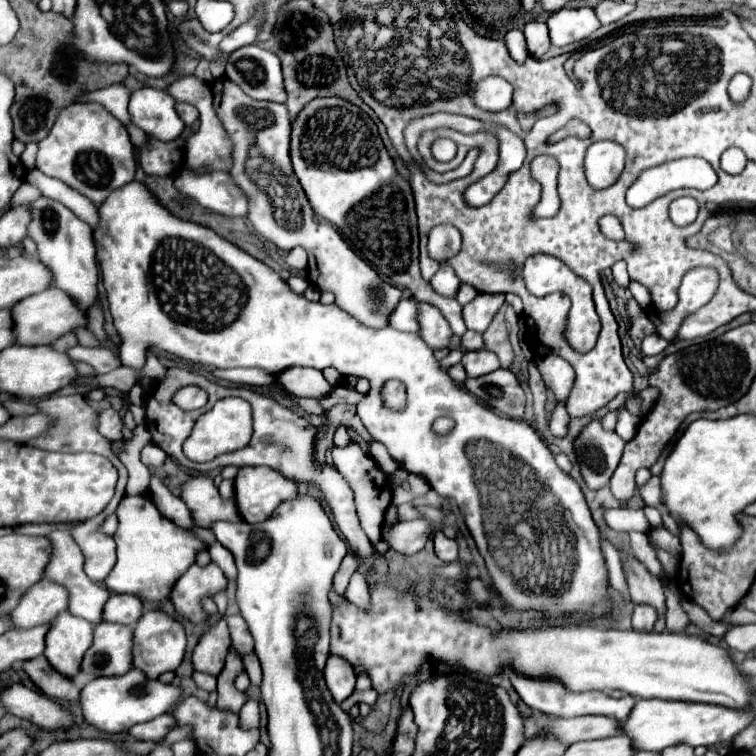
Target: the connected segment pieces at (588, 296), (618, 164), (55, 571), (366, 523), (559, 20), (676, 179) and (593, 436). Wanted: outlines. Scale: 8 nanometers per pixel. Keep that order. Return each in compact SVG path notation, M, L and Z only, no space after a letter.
M550 254L530 256L524 262L522 276L524 276L524 284L526 284L528 292L532 292L534 296L546 296L550 292L564 292L566 296L570 296L572 308L568 314L568 324L566 324L564 334L566 334L568 342L572 342L572 348L576 348L580 352L588 352L596 344L596 336L600 332L600 320L598 320L594 302L592 302L592 286L586 280L582 280L580 276L576 276L562 260L558 260L556 256L550 256Z
M594 142L586 150L584 170L586 180L592 188L608 188L612 186L624 168L624 150L616 142Z
M54 530L46 536L52 544L52 556L46 564L46 570L44 570L44 578L64 586L68 590L68 596L70 596L70 606L68 610L74 614L74 616L80 616L80 618L86 618L88 622L92 624L98 624L100 622L100 614L102 614L102 608L110 596L110 592L98 584L94 584L92 580L88 580L86 572L82 570L82 564L84 564L84 556L80 552L80 548L74 544L70 532L64 532L64 530Z
M350 442L346 448L336 448L334 446L332 448L332 462L336 464L338 472L344 476L354 492L357 514L358 518L360 518L362 530L366 532L370 542L376 544L382 538L380 530L382 530L382 524L384 524L384 510L388 508L390 498L392 498L392 488L390 488L388 476L380 468L376 468L374 460L366 452L362 452L360 446L354 444L354 442Z
M562 8L554 12L546 24L550 28L550 40L554 46L568 46L584 40L600 28L600 20L592 8Z
M682 158L656 166L656 172L644 170L640 178L628 188L626 202L632 208L644 208L656 198L676 188L708 190L716 184L716 172L706 160Z
M594 418L590 424L584 426L584 430L574 440L576 458L580 464L580 472L584 482L590 490L600 490L608 486L622 450L624 440L616 436L616 432L610 432L602 426L598 418Z

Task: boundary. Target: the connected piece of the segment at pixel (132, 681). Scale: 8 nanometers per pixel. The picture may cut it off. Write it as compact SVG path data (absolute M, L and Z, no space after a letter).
M132 668L124 676L102 676L100 680L90 680L80 692L80 708L84 720L108 734L126 732L130 726L148 722L168 710L172 710L182 698L182 692L172 684L162 684L158 680L146 680L146 676Z

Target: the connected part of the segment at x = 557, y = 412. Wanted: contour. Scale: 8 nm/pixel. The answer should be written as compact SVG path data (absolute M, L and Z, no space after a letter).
M556 402L552 414L550 414L550 432L554 436L564 436L566 434L566 426L568 426L568 412L566 412L566 404L564 402Z

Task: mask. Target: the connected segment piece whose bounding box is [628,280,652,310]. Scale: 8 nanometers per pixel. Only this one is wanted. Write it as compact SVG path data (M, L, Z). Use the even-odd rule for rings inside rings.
M630 280L630 286L628 286L628 290L632 292L632 296L634 296L634 300L646 310L646 308L650 308L650 292L648 292L648 288L644 286L644 284L640 284L640 282L636 282L636 280Z

